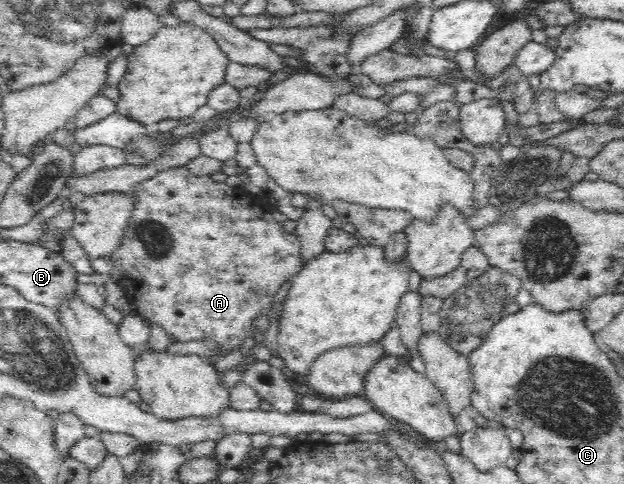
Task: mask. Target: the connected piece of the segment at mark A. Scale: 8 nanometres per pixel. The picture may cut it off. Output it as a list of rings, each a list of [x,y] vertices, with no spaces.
[[[177,167],[158,172],[149,180],[143,180],[134,186],[132,195],[136,198],[132,215],[127,223],[121,244],[110,253],[112,262],[111,279],[127,292],[129,298],[136,306],[135,314],[143,317],[151,326],[159,326],[171,337],[172,342],[187,342],[189,340],[212,340],[222,354],[237,350],[253,333],[253,322],[257,316],[267,314],[273,304],[275,294],[287,284],[294,281],[304,268],[305,261],[301,259],[301,241],[296,234],[285,229],[284,223],[273,217],[272,205],[262,195],[252,195],[242,185],[231,187],[225,183],[215,183],[211,175],[197,176],[188,168]]]

